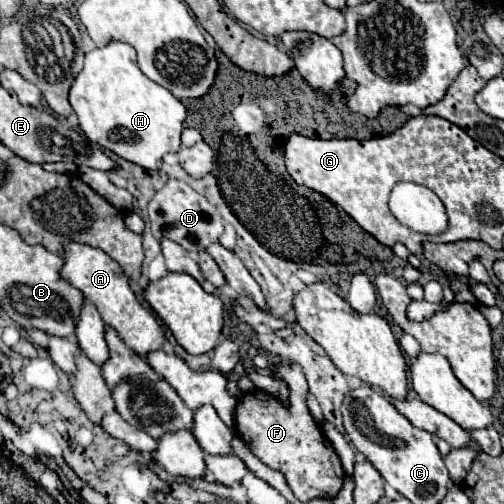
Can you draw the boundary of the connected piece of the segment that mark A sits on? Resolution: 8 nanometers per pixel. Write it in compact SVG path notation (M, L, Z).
M79 242L65 244L63 246L63 266L61 266L59 274L63 280L73 284L77 290L83 292L83 296L87 300L91 300L95 304L103 322L107 326L115 328L119 338L139 356L145 356L147 352L163 346L165 334L163 334L159 320L155 318L151 308L131 292L129 278L123 274L121 266L115 260L111 260L111 258L107 258L107 254L103 254L103 250L95 250L93 246L79 244Z

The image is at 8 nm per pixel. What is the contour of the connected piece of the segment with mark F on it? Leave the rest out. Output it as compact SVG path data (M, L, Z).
M275 364L273 378L287 384L287 402L257 388L243 394L235 408L237 434L263 464L273 470L279 470L285 476L289 488L301 502L309 502L313 498L335 498L335 494L341 490L345 474L333 446L327 442L325 434L319 428L319 422L311 416L305 404L309 386L301 366Z

